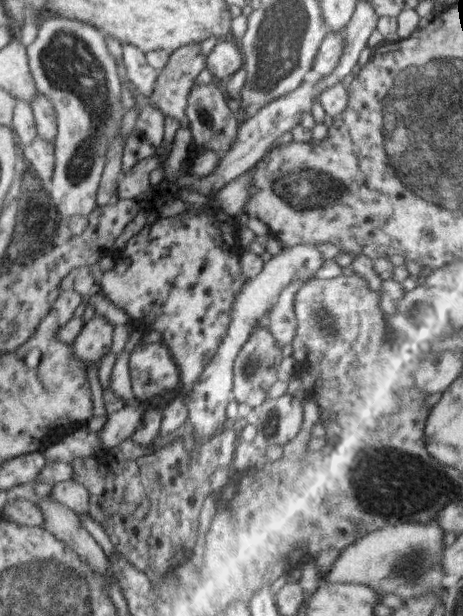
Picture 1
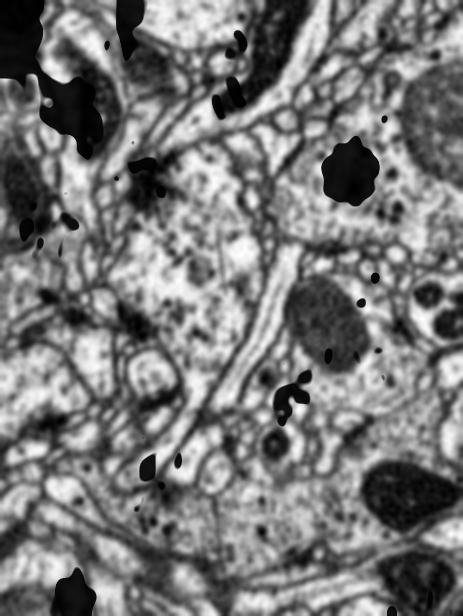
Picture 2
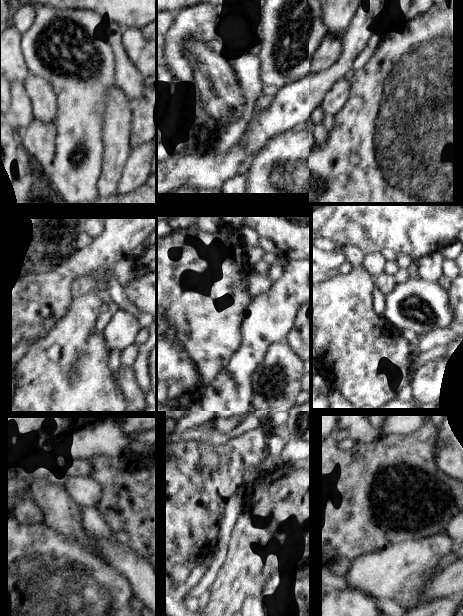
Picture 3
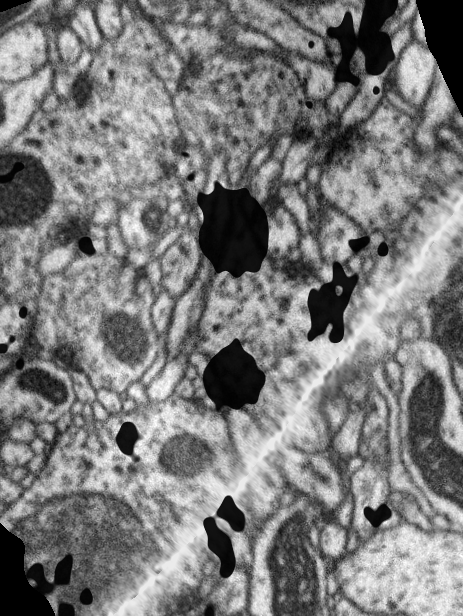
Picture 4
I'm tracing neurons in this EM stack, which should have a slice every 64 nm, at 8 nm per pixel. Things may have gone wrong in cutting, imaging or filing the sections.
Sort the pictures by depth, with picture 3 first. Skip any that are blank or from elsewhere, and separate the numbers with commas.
3, 1, 4, 2

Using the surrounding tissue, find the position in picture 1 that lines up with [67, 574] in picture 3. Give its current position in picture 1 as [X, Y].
[67, 573]

